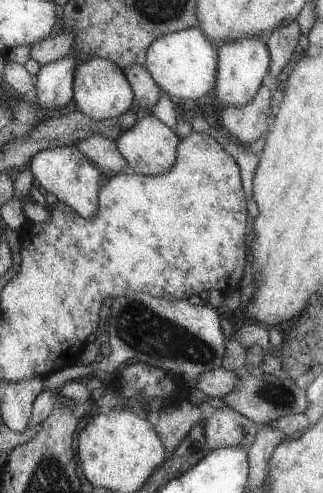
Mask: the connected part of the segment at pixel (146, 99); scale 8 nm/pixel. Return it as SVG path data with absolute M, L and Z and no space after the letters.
M132 63L132 65L124 67L122 71L134 91L133 108L150 113L151 107L154 106L160 97L160 90L152 80L151 75L148 74L145 65Z

